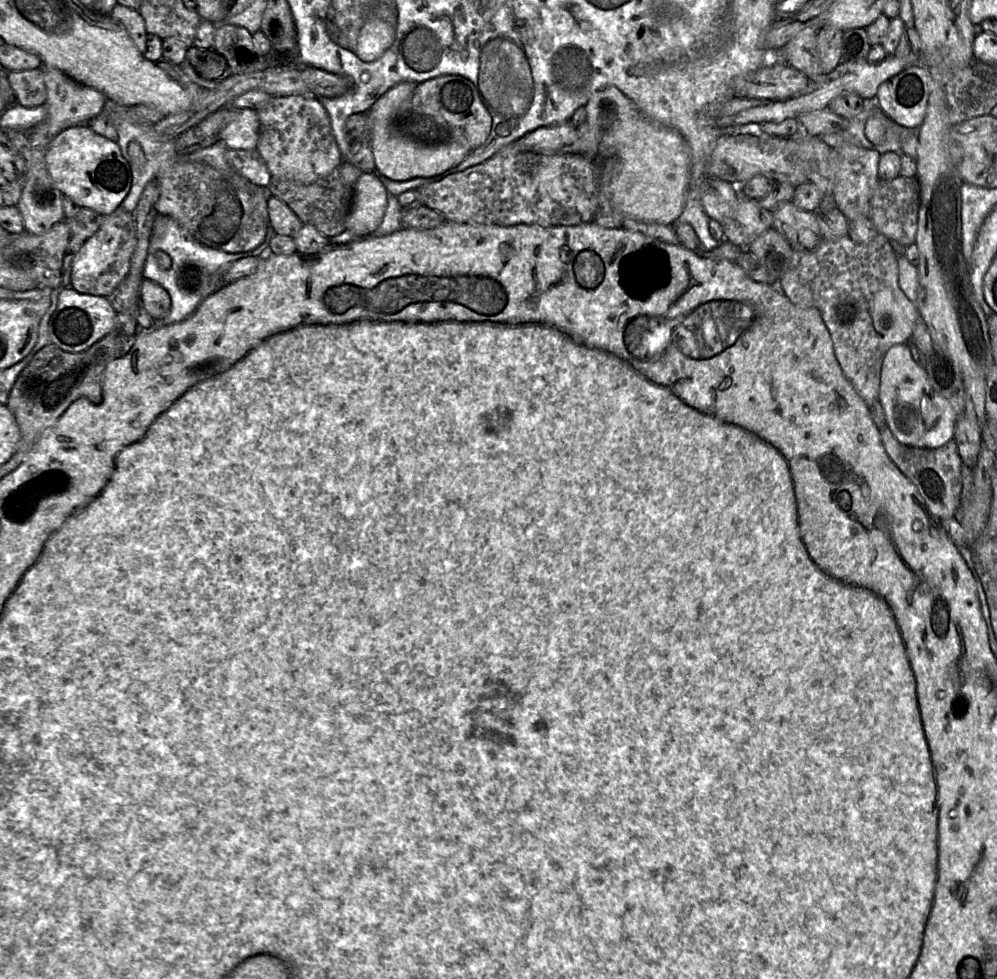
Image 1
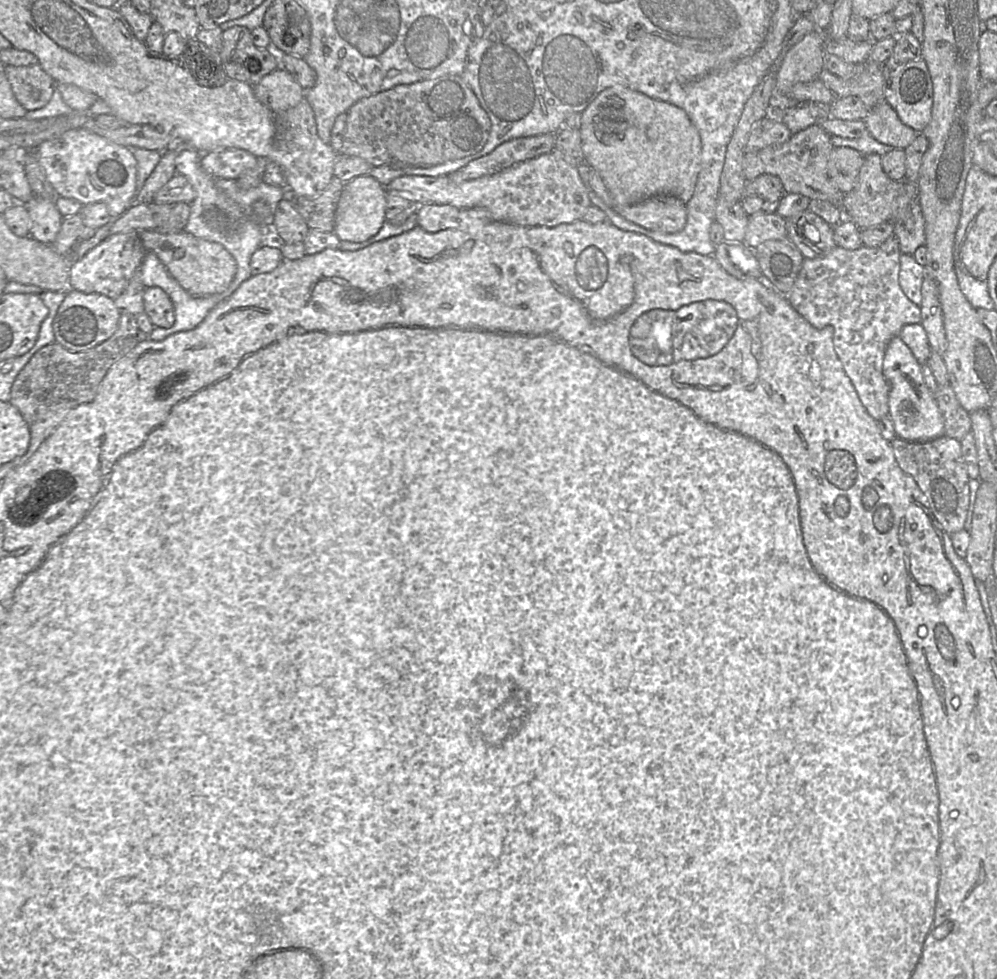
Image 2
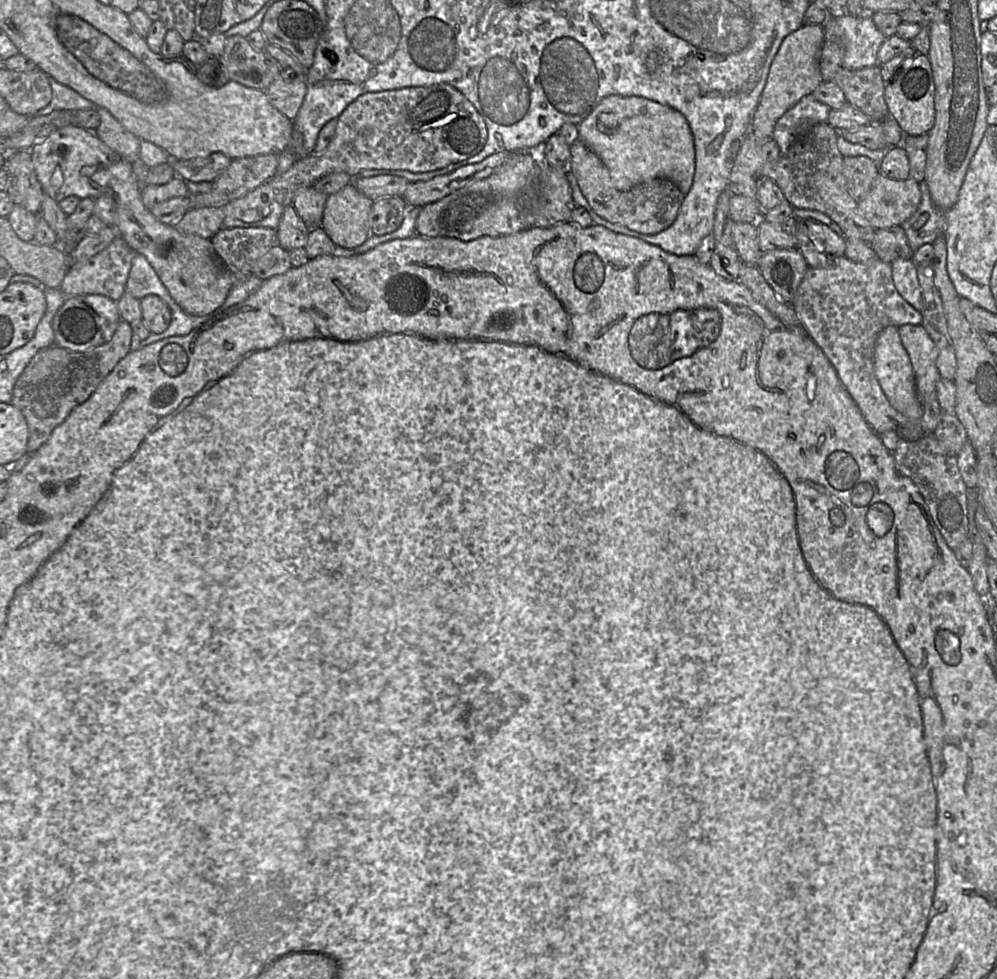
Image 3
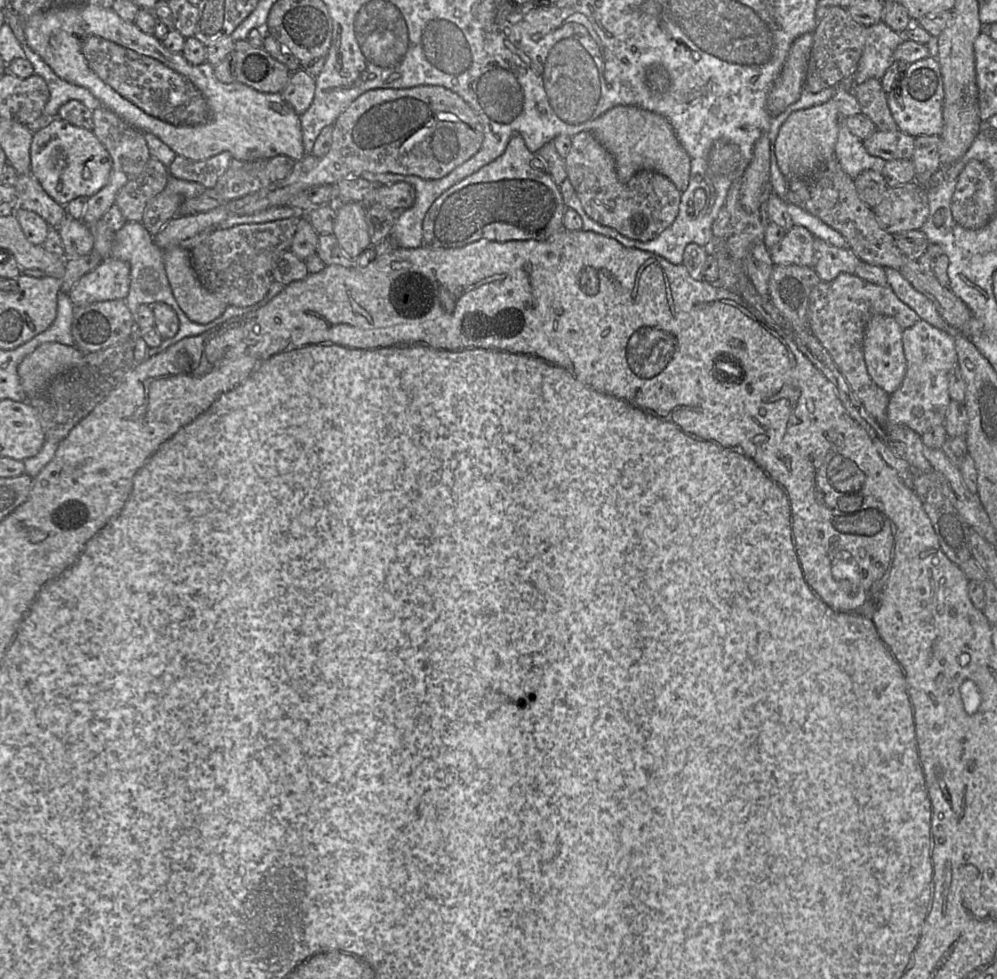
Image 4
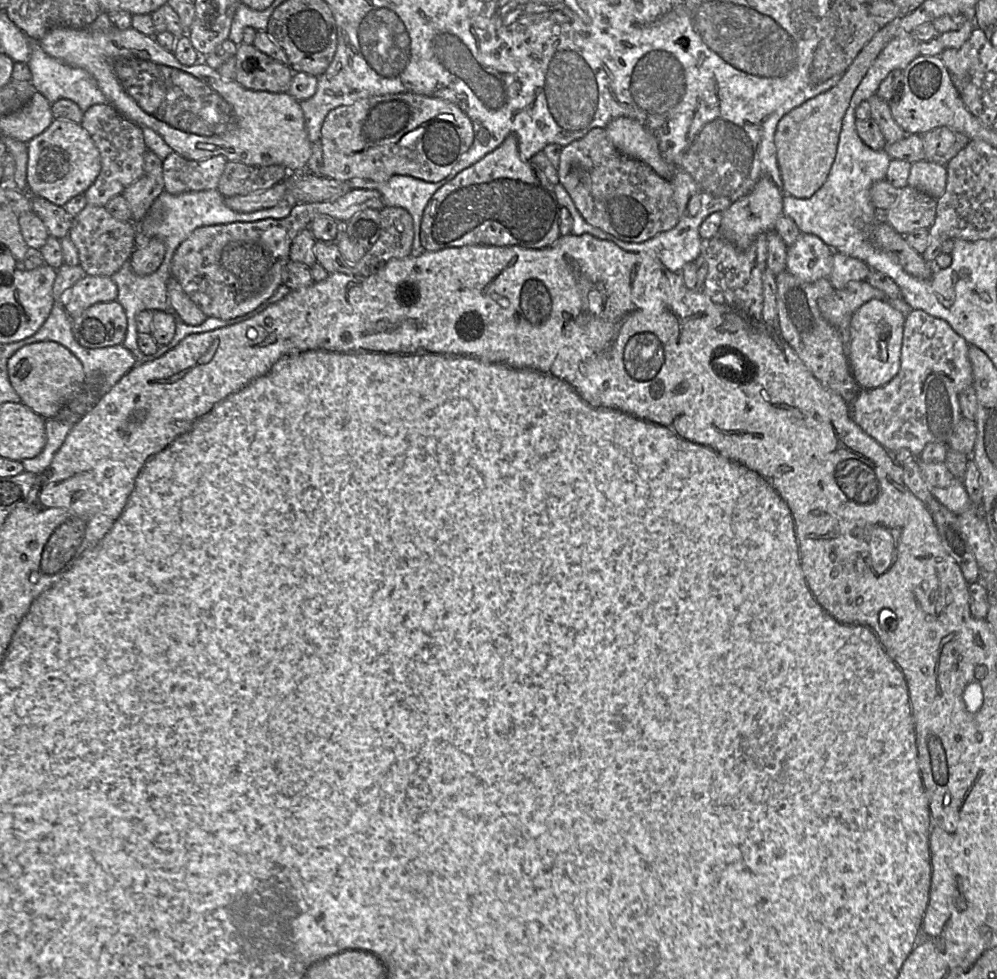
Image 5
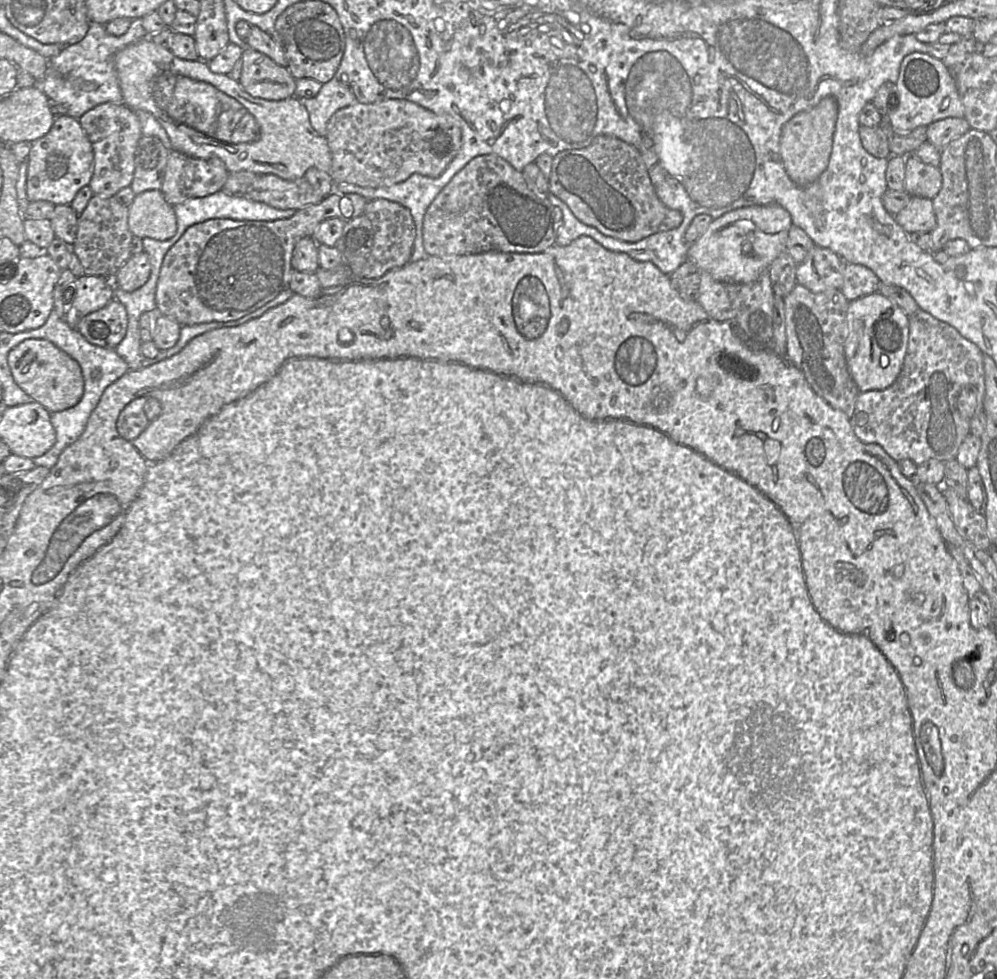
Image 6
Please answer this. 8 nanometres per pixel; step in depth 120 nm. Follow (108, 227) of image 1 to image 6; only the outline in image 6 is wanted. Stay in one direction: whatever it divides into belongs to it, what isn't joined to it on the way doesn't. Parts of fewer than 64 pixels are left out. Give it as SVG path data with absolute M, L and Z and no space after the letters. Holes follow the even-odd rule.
M83 275L77 278L75 291L75 298L65 315L65 320L72 328L77 328L80 320L105 307L115 296L113 282L98 276Z

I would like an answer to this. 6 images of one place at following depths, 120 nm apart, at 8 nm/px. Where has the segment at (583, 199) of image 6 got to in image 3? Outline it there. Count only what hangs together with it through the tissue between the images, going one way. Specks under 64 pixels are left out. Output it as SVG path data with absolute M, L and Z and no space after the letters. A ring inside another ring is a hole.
M581 140L570 145L570 153L571 172L591 210L598 216L646 235L658 234L674 223L685 196L673 182L656 178L621 192L613 185L608 168Z

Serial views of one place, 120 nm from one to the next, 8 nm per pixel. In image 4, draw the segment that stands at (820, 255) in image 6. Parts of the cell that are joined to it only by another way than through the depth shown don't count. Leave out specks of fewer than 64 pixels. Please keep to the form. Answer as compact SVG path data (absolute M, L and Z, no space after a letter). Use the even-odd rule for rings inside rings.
M793 225L769 253L774 265L801 265L813 268L815 237L805 227Z

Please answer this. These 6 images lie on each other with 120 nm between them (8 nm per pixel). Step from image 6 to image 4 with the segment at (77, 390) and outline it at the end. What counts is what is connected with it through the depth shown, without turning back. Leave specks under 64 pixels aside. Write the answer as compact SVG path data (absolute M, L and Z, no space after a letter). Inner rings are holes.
M59 342L39 345L17 368L27 400L42 391L55 377L76 366L82 358L83 352L76 346Z

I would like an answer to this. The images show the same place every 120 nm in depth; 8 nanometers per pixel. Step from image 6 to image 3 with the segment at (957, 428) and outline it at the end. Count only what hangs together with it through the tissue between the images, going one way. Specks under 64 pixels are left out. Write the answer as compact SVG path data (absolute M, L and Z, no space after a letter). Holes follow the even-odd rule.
M906 324L898 328L901 342L907 351L915 376L917 395L922 401L932 393L941 379L936 365L938 350L933 340L920 325Z

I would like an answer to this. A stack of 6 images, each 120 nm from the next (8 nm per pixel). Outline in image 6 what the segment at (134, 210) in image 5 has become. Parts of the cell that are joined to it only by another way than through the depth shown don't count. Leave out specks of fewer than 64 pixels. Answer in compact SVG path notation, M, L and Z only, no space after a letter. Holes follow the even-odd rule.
M142 135L135 153L135 172L131 188L135 195L161 190L171 149L156 136Z

